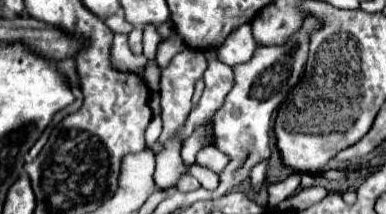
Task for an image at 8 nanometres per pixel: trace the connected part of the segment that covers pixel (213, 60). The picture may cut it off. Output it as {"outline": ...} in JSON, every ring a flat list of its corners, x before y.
{"outline":[[204,49,206,53,206,61,208,61,208,69,204,73,204,93,198,101,198,105,190,111,188,121,184,125,184,129,180,131,180,139,184,141,198,125,204,125,208,119,212,119,212,115,216,113,218,107,222,107,226,93,232,87,232,69,228,65,224,65,218,57,216,57,216,49]]}

